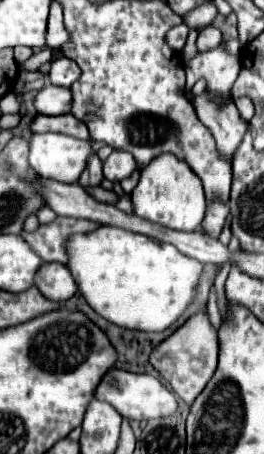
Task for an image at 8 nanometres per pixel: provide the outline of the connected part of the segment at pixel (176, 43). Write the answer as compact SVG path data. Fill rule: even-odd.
M182 24L174 26L166 34L166 42L174 50L182 50L187 40L189 29Z

